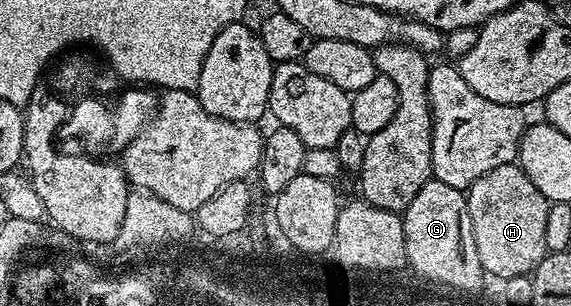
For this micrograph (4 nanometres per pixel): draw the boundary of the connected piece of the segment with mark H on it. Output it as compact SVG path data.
M507 162L494 168L494 172L486 172L486 176L468 187L466 193L470 224L474 228L474 245L478 247L478 260L485 275L492 277L493 274L499 280L517 278L519 274L531 275L544 255L549 253L546 248L546 212L550 203L542 196L542 192L538 192L538 188L534 188L530 176L526 176L519 164Z

